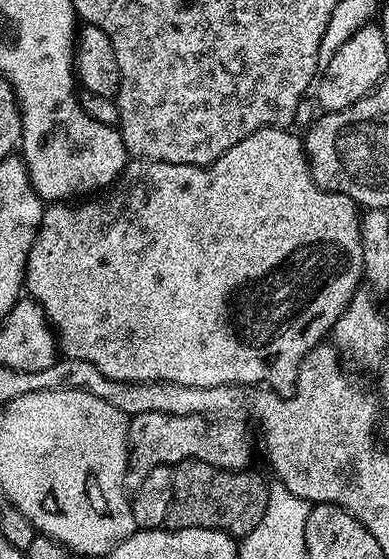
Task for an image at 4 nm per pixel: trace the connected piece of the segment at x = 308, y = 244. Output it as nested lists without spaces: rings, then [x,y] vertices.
[[[277,126],[261,128],[245,136],[241,144],[233,144],[229,152],[207,166],[135,160],[124,166],[123,173],[106,193],[79,204],[84,206],[74,210],[71,204],[48,205],[27,257],[25,290],[43,309],[44,316],[55,331],[62,357],[89,360],[93,368],[101,368],[105,376],[126,382],[168,382],[193,388],[255,388],[262,384],[276,392],[294,391],[303,358],[330,335],[336,320],[351,303],[355,291],[360,289],[364,276],[360,207],[349,196],[322,190],[313,181],[303,138],[291,132]]]

